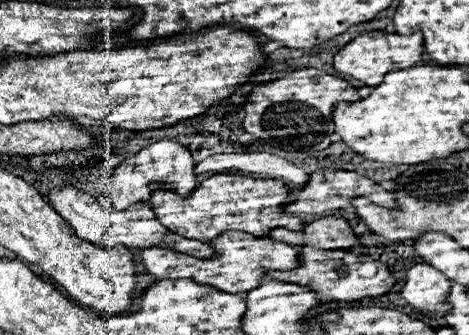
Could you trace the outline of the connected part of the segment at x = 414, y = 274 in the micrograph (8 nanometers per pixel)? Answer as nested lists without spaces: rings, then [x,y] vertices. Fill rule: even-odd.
[[[414,264],[408,268],[404,286],[398,296],[422,312],[446,314],[450,310],[450,286],[452,282],[448,282],[448,278],[430,264]]]

